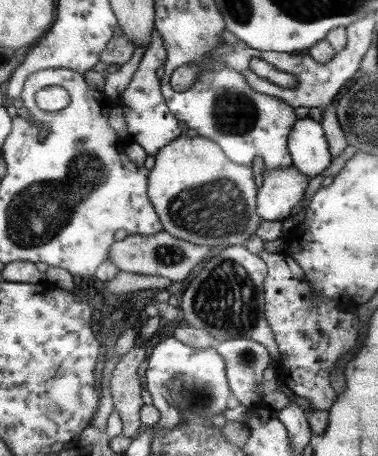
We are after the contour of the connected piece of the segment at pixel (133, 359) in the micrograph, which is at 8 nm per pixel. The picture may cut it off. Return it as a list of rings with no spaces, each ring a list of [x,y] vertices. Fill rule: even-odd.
[[[136,343],[135,346],[117,364],[118,369],[114,373],[111,381],[111,390],[115,399],[115,405],[124,422],[123,433],[125,436],[136,437],[140,424],[140,408],[144,406],[142,402],[142,386],[140,386],[140,376],[138,368],[142,360],[146,358],[146,348]]]

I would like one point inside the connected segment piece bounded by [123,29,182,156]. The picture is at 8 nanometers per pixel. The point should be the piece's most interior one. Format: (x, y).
(151, 124)

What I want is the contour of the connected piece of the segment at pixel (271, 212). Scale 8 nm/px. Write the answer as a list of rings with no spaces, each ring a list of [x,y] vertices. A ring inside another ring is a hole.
[[[293,166],[286,170],[266,170],[259,173],[259,214],[264,220],[284,221],[292,208],[304,198],[308,176]]]

